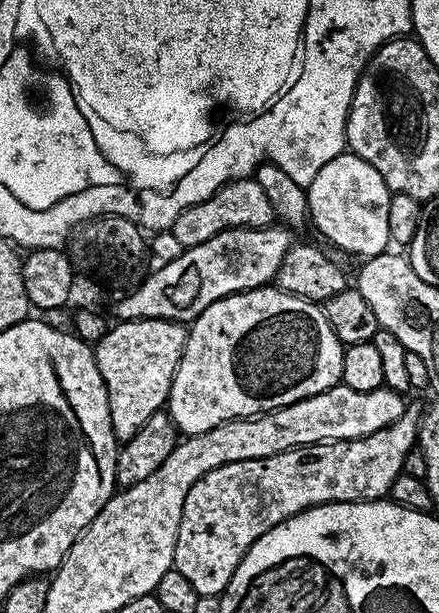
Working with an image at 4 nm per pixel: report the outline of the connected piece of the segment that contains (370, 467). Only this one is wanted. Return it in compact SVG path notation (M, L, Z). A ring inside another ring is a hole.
M410 404L398 422L366 438L298 446L267 458L224 464L200 476L184 500L173 569L191 582L199 596L218 596L232 580L250 545L276 524L310 506L385 499L392 480L403 473L410 449L415 449L419 421L420 410Z

